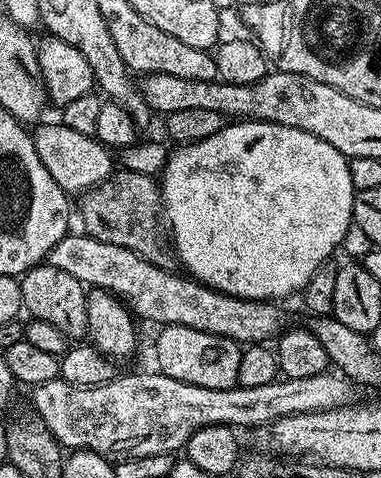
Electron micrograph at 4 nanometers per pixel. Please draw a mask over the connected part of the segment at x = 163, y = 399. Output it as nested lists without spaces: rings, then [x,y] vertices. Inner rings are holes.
[[[331,369],[323,370],[318,376],[302,376],[301,378],[281,377],[270,384],[261,384],[258,388],[246,388],[234,385],[230,388],[198,388],[194,384],[186,384],[182,380],[174,380],[159,372],[153,374],[121,373],[109,382],[97,386],[75,386],[59,377],[31,391],[34,412],[50,428],[50,432],[61,447],[73,450],[89,450],[109,460],[121,458],[137,458],[138,456],[158,456],[159,454],[175,455],[176,450],[183,451],[187,447],[190,436],[198,432],[198,428],[207,426],[261,426],[267,427],[279,418],[305,414],[306,412],[322,412],[333,410],[339,406],[355,403],[357,383],[339,372]]]

